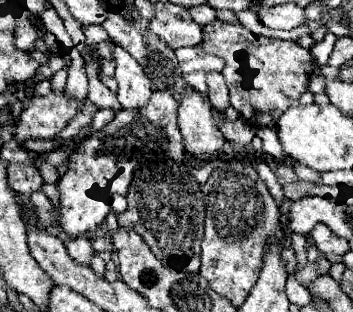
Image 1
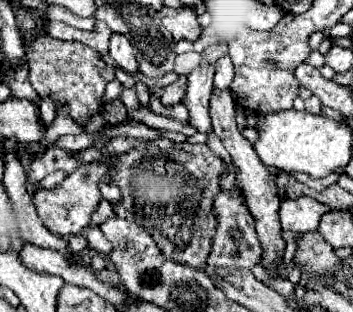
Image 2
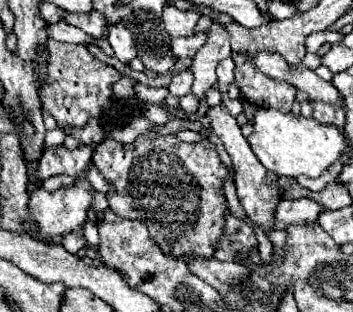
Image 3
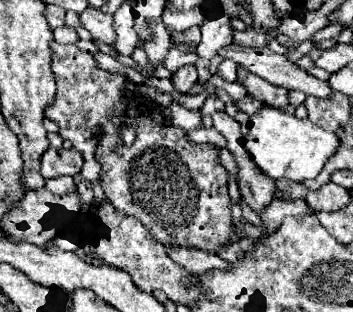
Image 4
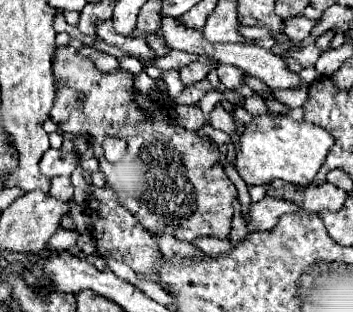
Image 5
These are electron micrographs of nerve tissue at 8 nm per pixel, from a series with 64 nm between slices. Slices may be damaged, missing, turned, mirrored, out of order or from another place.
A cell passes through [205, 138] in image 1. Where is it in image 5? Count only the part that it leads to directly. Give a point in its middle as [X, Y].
[222, 28]

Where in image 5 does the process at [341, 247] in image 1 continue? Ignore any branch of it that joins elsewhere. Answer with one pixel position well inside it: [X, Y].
[342, 226]

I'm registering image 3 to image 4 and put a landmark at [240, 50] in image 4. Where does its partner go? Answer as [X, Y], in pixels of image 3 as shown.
[240, 50]

